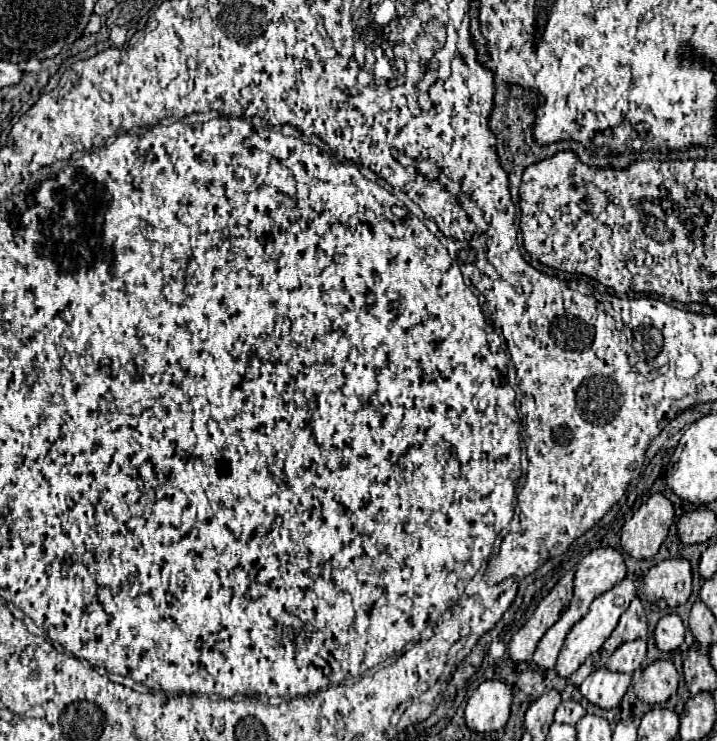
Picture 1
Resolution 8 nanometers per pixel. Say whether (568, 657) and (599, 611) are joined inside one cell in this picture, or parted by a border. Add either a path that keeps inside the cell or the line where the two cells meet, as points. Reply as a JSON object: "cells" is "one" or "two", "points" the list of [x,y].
{"cells":"one","points":[[585,634]]}

